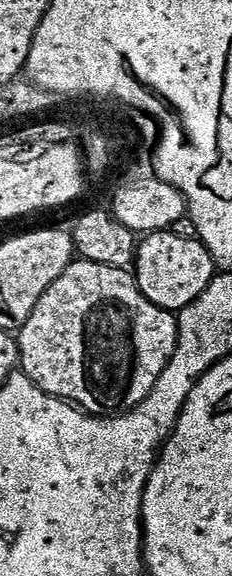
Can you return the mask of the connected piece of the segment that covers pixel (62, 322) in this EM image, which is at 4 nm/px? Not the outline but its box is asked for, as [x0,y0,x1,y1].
[18,260,178,418]

